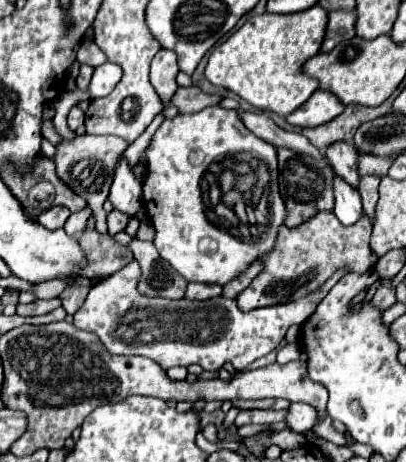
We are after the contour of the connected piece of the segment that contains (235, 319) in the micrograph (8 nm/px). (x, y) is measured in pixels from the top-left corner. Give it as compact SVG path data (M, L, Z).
M130 260L116 274L112 274L106 280L100 280L94 286L90 286L90 294L88 294L84 306L74 314L74 326L80 328L80 330L86 330L86 332L94 332L100 338L100 342L112 354L146 356L146 358L158 362L164 370L168 370L172 366L190 366L190 364L200 364L204 370L218 370L226 362L232 362L234 368L240 372L240 370L246 370L260 356L266 356L268 352L272 352L284 340L284 334L292 324L306 322L310 318L310 314L316 310L318 302L326 296L326 292L336 284L336 280L342 274L344 272L334 274L326 282L324 290L320 290L318 294L312 294L308 298L300 298L300 300L288 302L288 304L278 304L278 306L268 306L268 308L256 308L256 310L250 310L250 312L242 312L238 308L236 300L228 300L224 296L216 296L216 298L202 300L202 302L142 296L136 288L136 282L138 282L136 260Z

